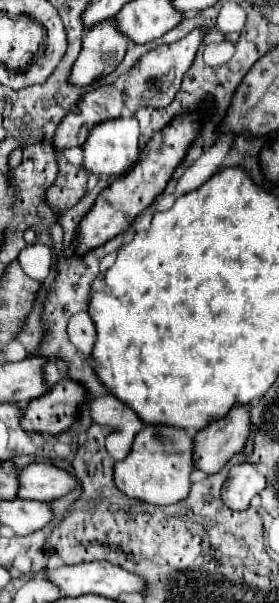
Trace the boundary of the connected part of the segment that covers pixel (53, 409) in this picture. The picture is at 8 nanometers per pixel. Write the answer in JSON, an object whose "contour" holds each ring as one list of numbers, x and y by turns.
{"contour":[[64,379,48,389,42,397,28,403,22,425,26,431,34,433,64,433,78,419,84,399,84,385]]}

